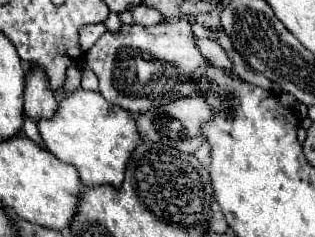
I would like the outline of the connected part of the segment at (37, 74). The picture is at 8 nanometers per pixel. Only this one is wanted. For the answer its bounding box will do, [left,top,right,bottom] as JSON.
[24,65,58,121]

